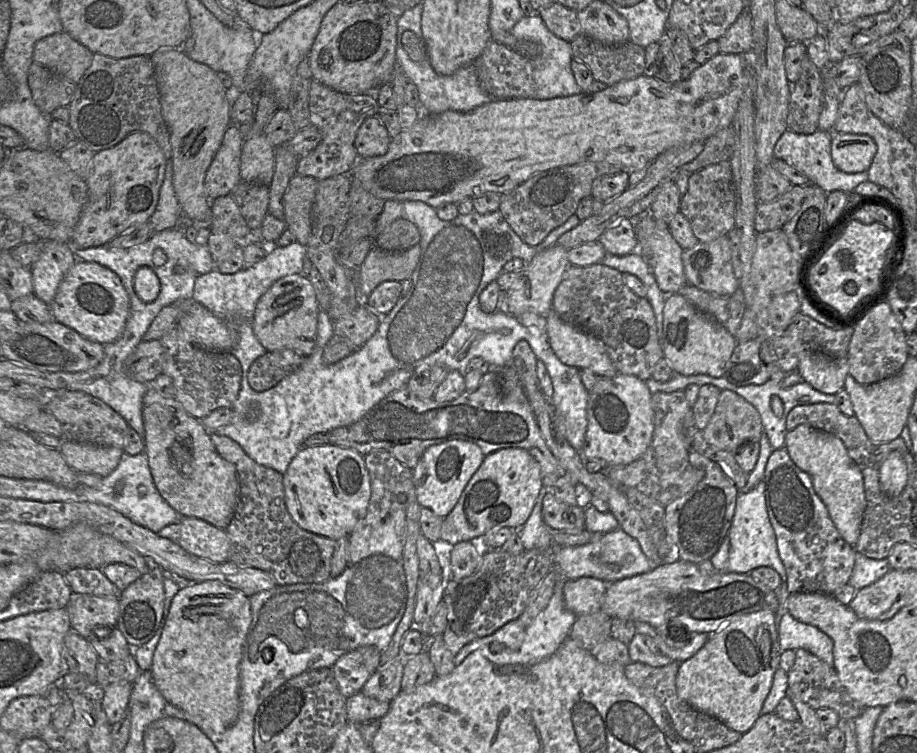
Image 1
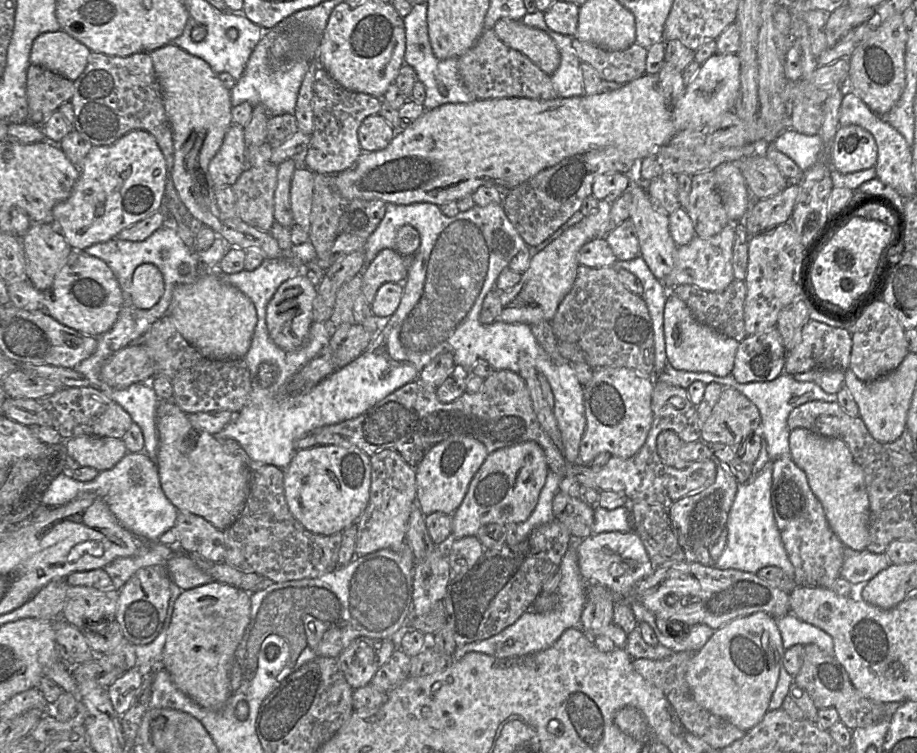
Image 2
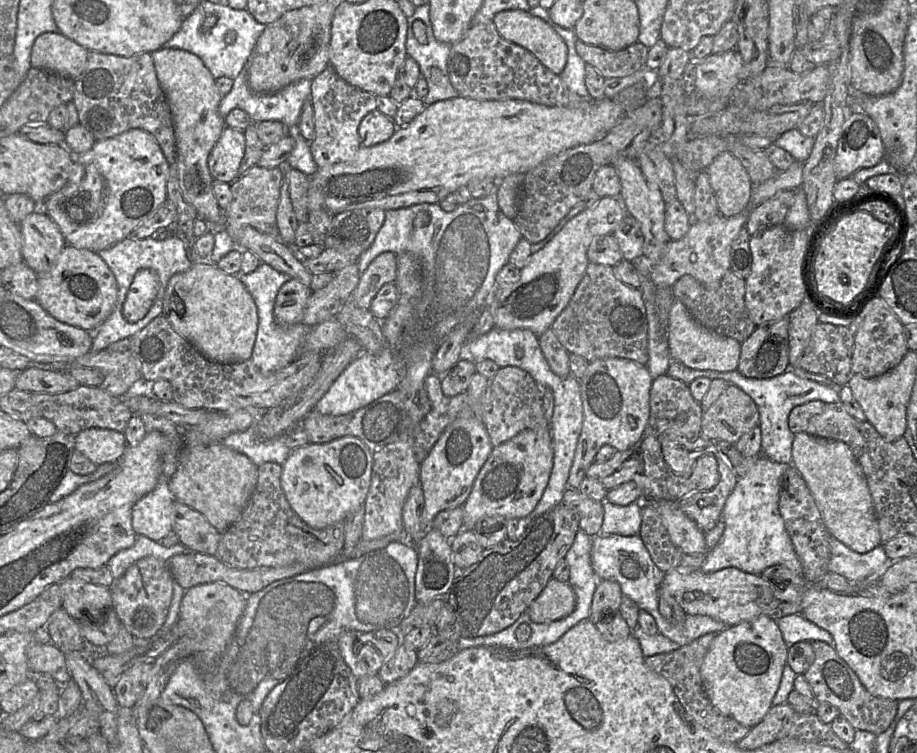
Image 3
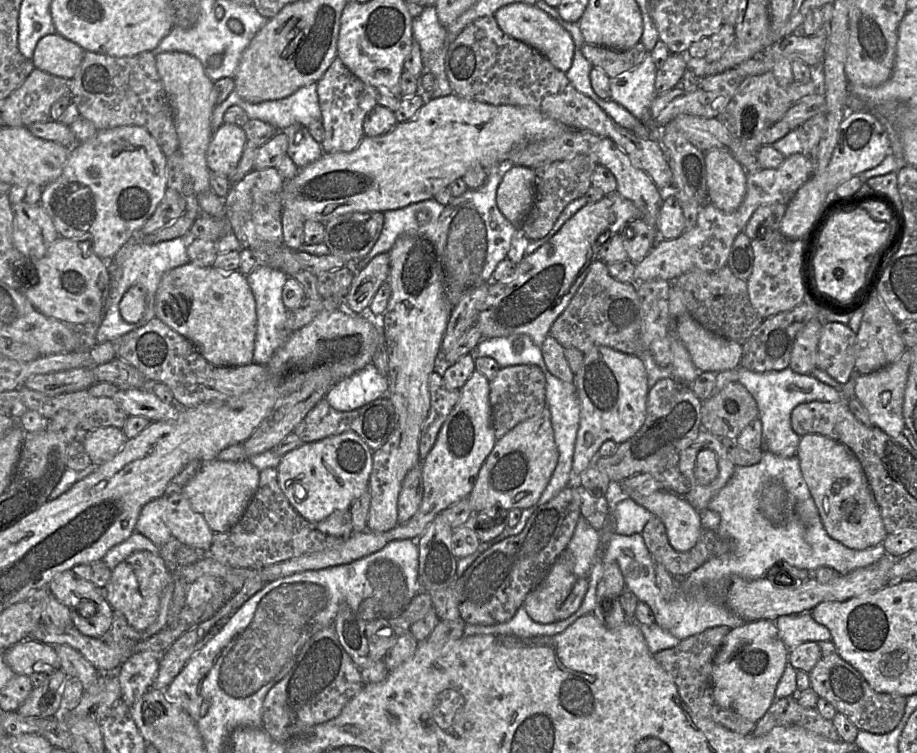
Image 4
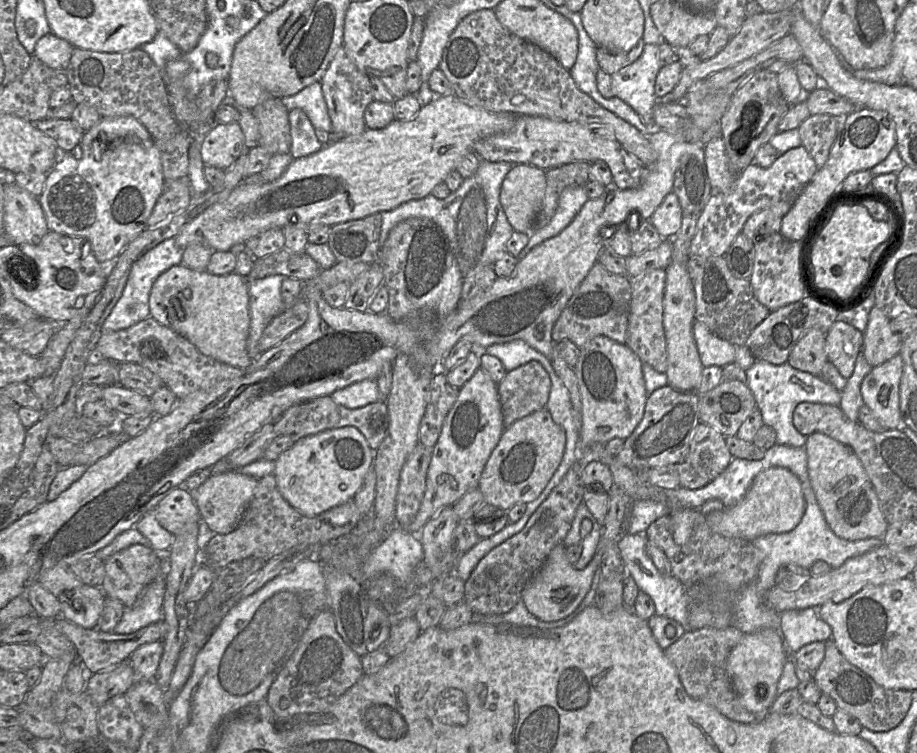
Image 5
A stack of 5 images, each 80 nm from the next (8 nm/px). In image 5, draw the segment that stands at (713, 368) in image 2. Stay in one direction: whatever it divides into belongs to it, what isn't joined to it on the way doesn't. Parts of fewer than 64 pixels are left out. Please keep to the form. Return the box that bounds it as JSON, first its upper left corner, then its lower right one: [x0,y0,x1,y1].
[692,321,735,367]

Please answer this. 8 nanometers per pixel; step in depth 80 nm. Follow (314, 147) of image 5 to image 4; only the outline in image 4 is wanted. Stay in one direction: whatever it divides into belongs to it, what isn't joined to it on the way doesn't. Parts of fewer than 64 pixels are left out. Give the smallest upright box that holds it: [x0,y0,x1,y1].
[282,123,323,168]

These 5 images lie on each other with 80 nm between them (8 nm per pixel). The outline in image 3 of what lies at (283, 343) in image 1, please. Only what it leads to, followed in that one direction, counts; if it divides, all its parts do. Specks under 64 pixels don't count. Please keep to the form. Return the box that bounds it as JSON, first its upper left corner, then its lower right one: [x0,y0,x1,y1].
[275,278,311,325]

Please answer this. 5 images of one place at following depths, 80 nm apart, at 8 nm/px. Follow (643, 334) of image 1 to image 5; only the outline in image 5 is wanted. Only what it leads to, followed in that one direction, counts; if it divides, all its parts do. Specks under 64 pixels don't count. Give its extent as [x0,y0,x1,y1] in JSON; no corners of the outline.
[552,262,631,348]

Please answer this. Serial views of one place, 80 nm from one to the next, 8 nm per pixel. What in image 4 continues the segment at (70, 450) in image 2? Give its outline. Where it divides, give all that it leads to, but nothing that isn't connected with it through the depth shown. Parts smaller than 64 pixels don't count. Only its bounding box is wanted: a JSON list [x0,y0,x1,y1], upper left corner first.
[81,427,127,463]

